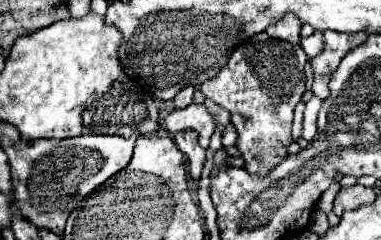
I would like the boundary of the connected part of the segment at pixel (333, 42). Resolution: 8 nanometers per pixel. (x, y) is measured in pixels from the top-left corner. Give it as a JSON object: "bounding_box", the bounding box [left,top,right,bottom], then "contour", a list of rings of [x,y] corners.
{"bounding_box":[311,31,365,99],"contour":[[[323,31],[323,39],[325,39],[325,47],[323,51],[311,59],[311,67],[313,67],[313,87],[311,91],[325,99],[329,95],[327,83],[331,79],[331,73],[339,67],[341,59],[345,57],[347,51],[351,51],[353,47],[361,45],[365,41],[365,33],[337,33],[337,31]]]}

